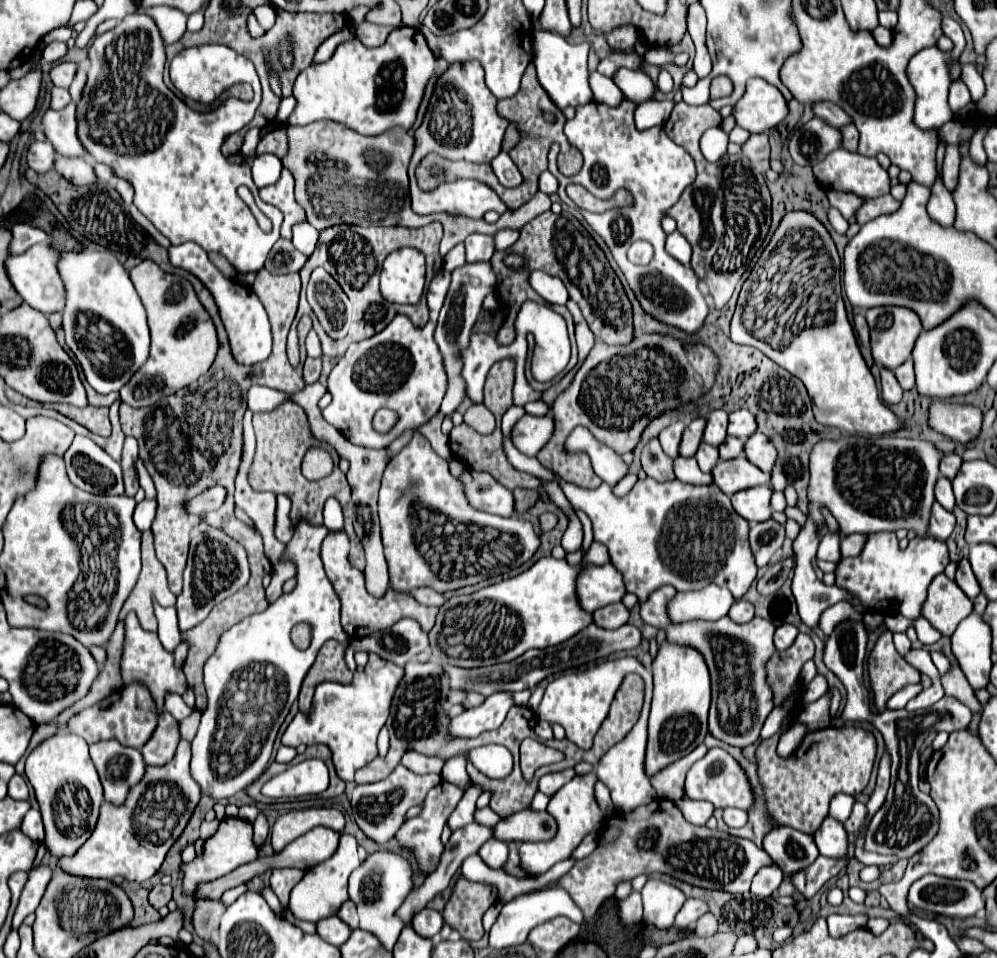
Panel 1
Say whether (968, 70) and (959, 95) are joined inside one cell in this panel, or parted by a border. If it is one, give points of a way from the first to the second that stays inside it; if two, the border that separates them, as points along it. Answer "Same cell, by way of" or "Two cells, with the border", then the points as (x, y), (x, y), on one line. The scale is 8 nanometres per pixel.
Two cells, with the border (961, 76), (963, 78), (963, 81), (965, 81), (965, 83), (967, 84), (967, 87), (969, 87), (972, 102)

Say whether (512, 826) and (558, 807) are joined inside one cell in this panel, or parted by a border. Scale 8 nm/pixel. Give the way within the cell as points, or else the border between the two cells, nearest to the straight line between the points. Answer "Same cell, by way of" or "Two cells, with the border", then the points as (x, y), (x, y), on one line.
Two cells, with the border (520, 844), (524, 842), (547, 842), (555, 838), (555, 835), (557, 834), (558, 825), (556, 819), (547, 810)

